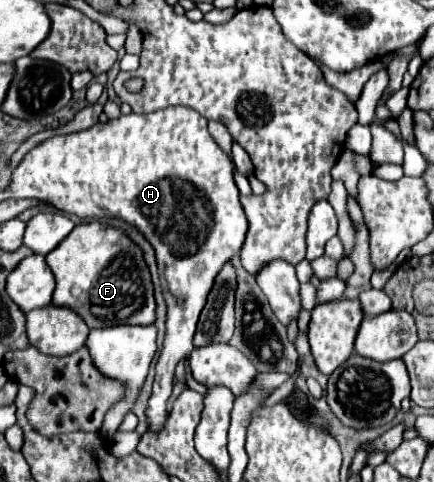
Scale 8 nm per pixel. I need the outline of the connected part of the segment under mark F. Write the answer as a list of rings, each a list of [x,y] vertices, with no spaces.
[[[98,221],[76,225],[76,229],[46,255],[46,263],[56,279],[52,303],[78,313],[90,329],[154,323],[156,303],[150,273],[142,251],[124,231]]]

